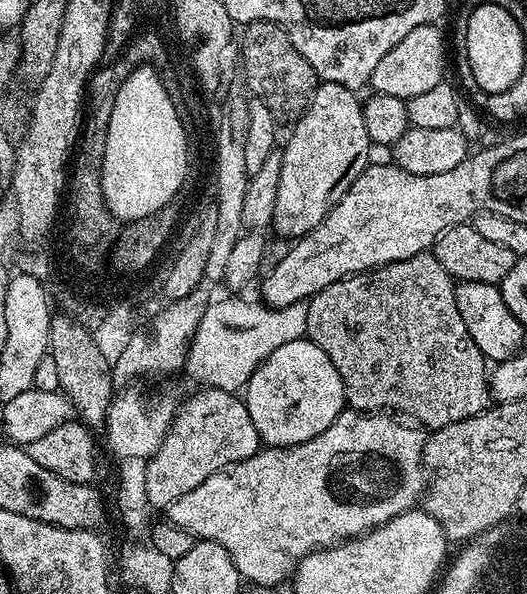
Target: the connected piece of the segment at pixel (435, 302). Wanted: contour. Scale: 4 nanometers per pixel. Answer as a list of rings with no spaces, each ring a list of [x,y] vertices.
[[[427,251],[381,265],[379,269],[341,277],[309,298],[306,337],[332,359],[332,367],[336,367],[346,392],[346,405],[351,410],[407,413],[411,422],[433,431],[490,408],[488,362],[480,347],[472,343],[464,319],[460,319],[455,284],[433,252]]]

